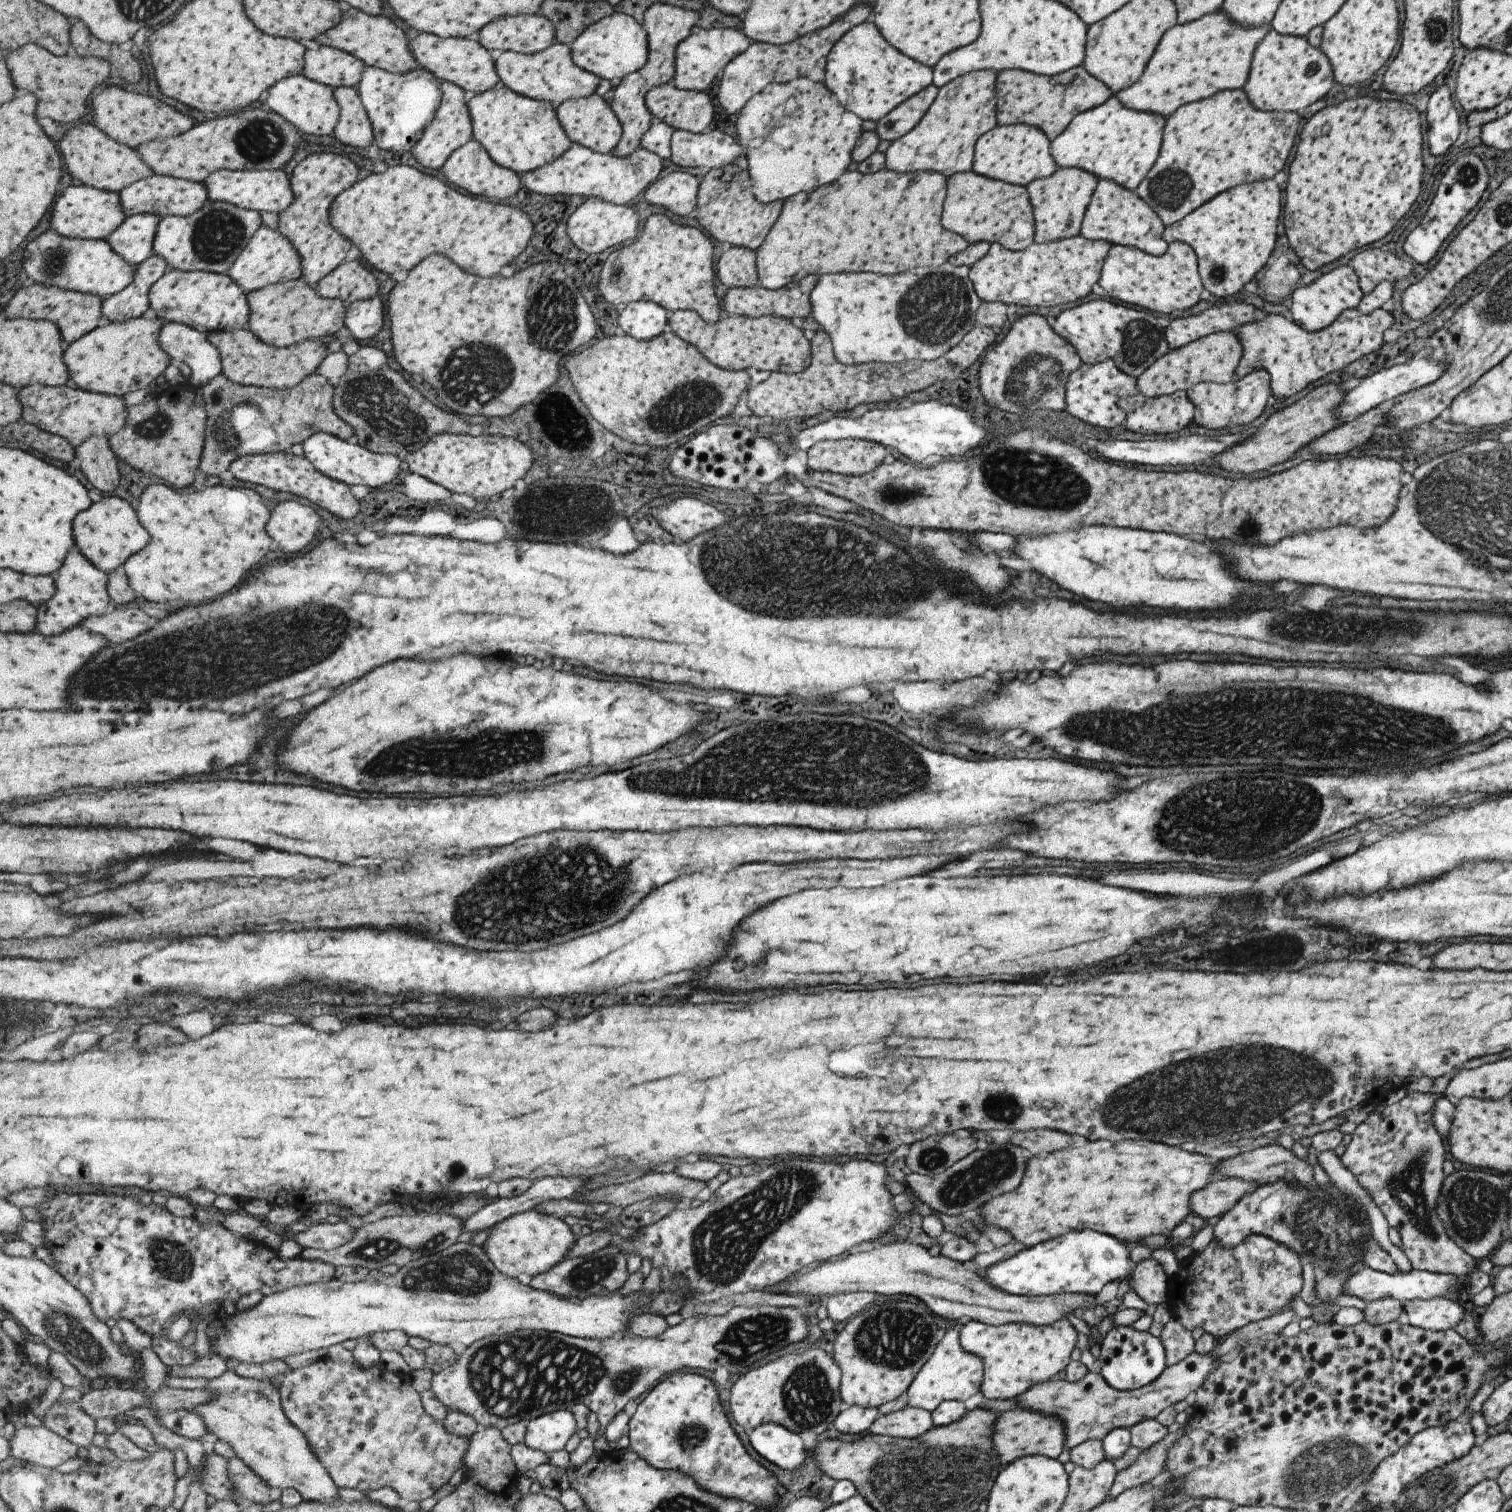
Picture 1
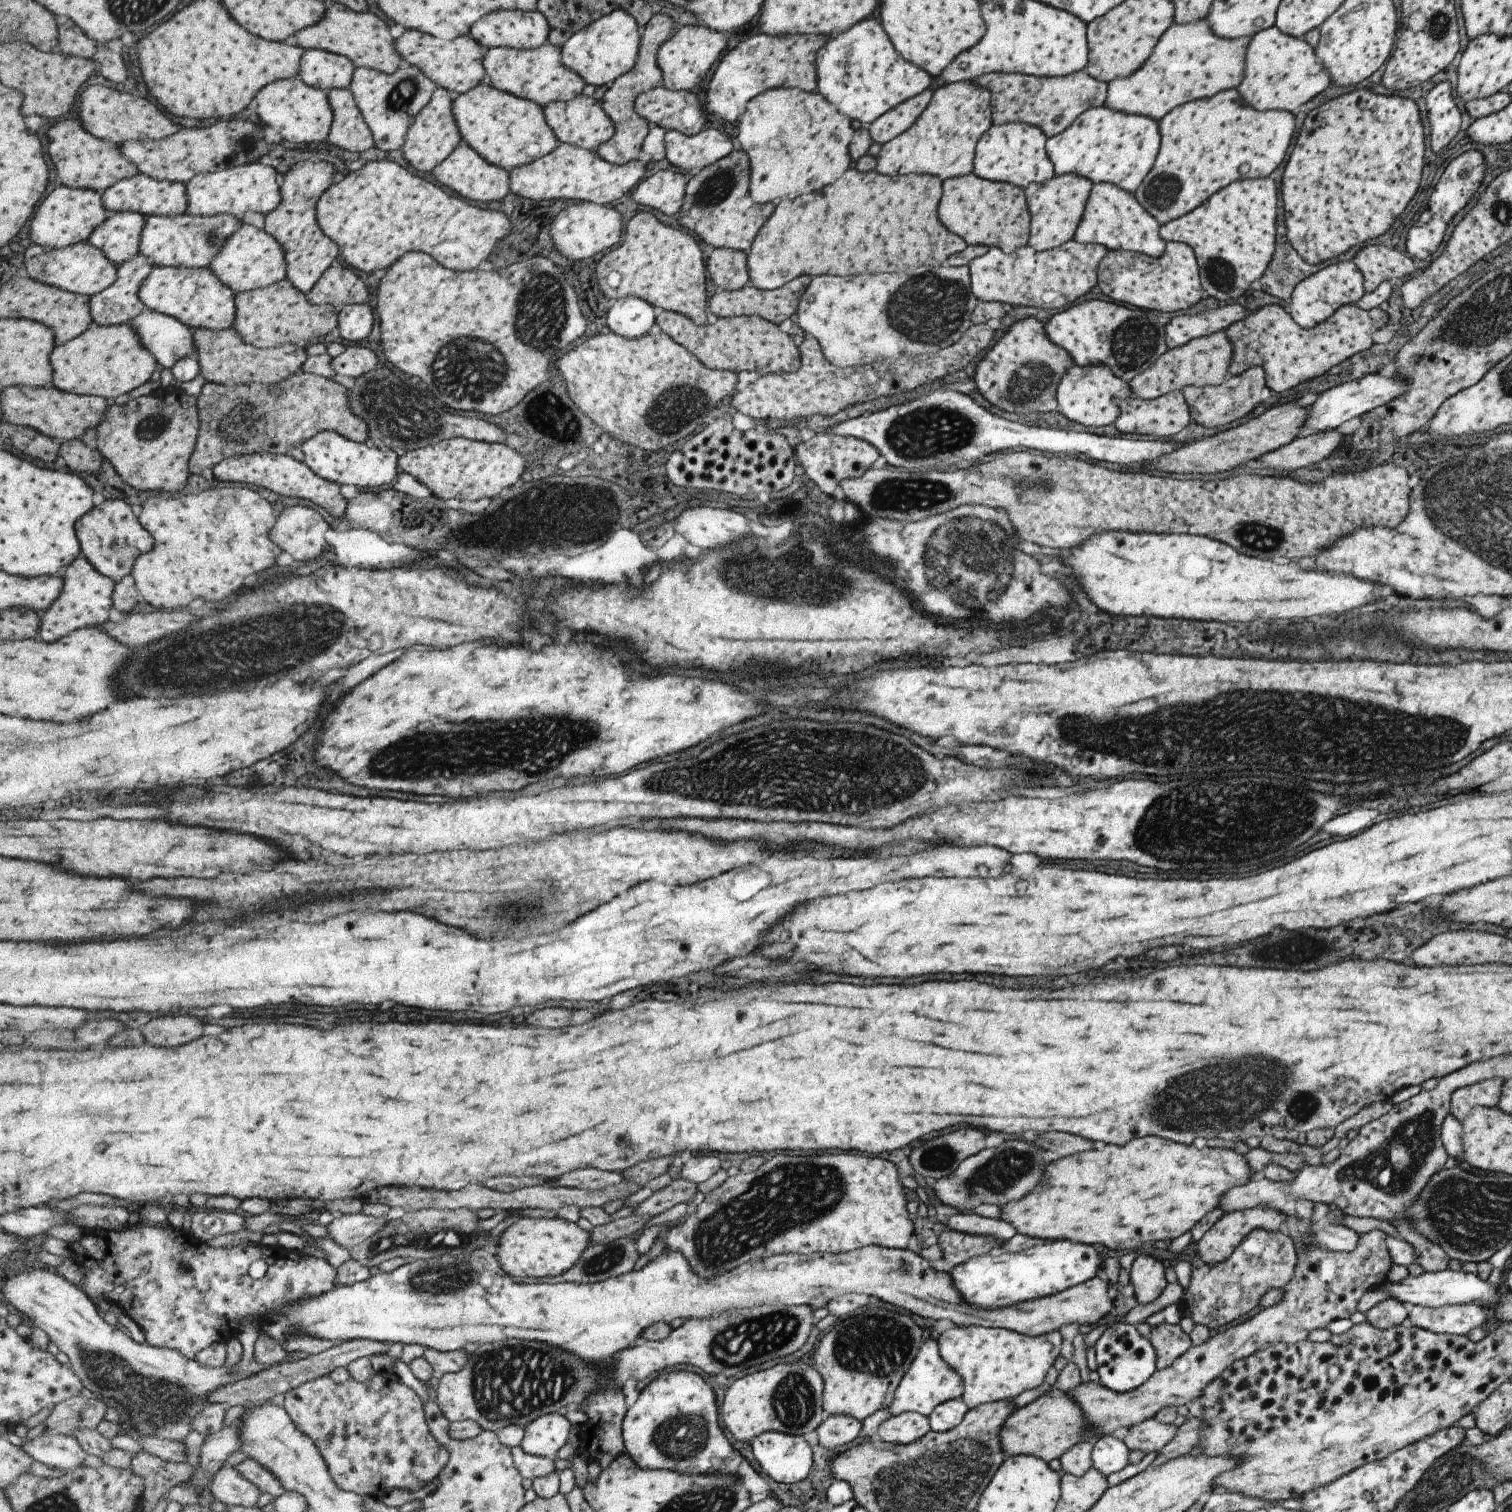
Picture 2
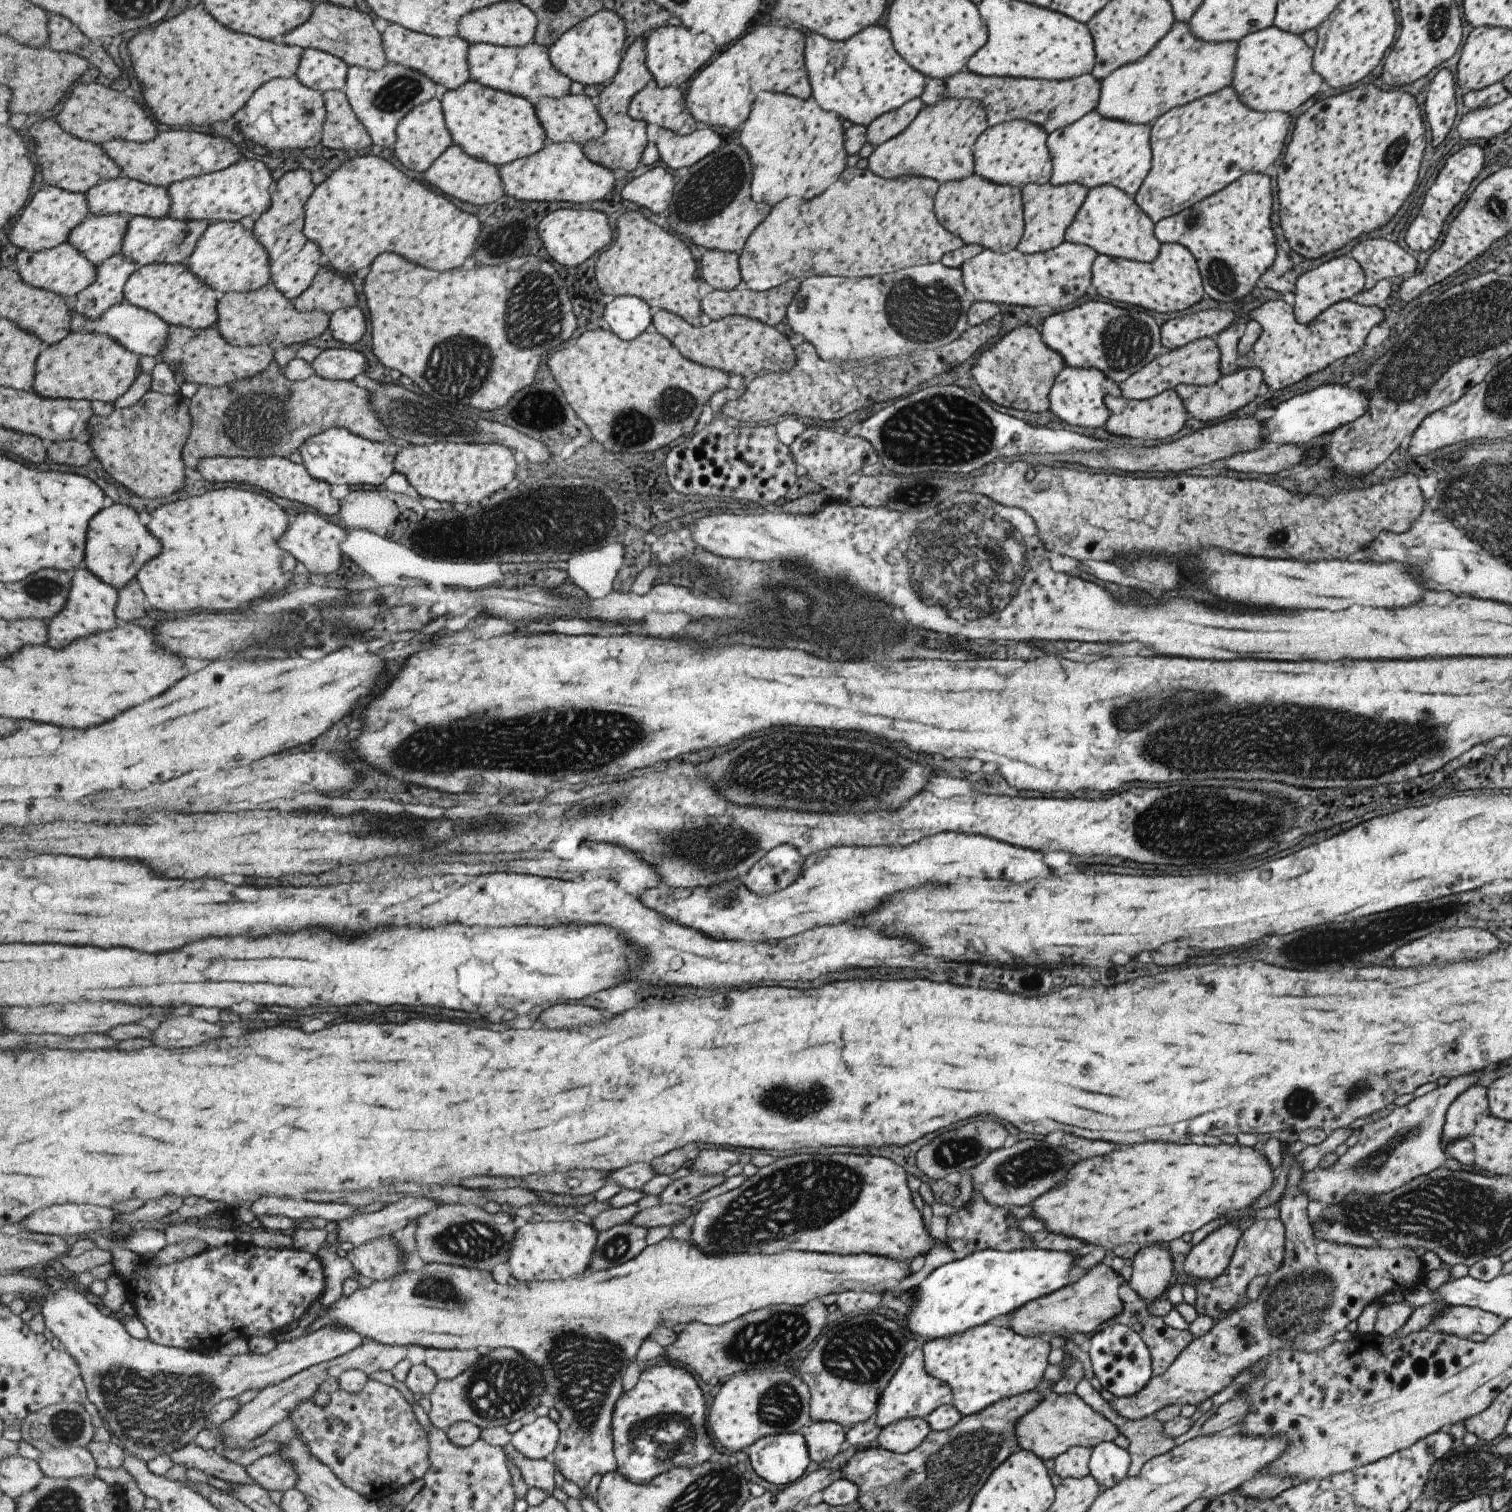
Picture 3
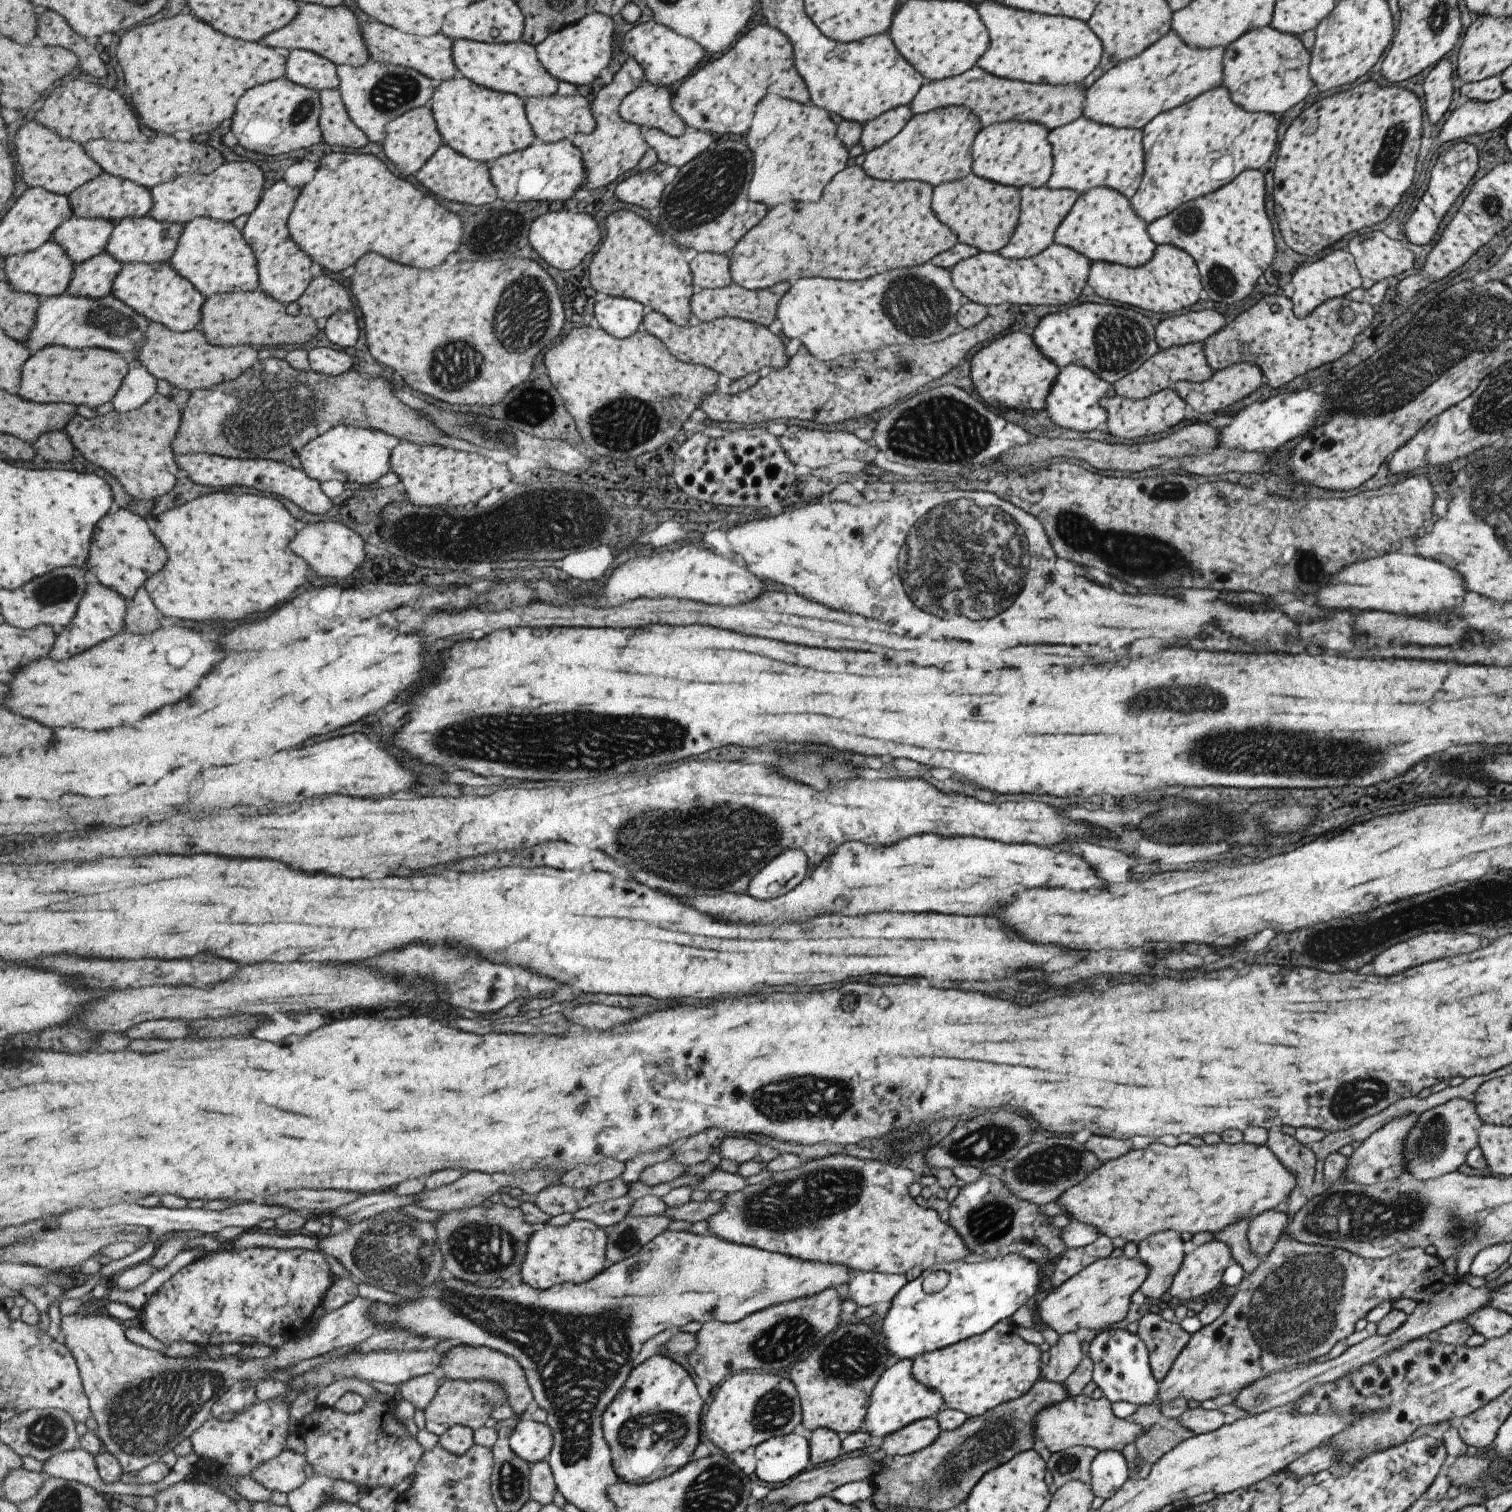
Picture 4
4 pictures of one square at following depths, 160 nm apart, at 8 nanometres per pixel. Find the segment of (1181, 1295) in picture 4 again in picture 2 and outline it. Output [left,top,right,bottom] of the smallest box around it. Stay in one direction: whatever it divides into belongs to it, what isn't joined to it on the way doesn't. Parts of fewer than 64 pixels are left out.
[1192,1206,1286,1266]

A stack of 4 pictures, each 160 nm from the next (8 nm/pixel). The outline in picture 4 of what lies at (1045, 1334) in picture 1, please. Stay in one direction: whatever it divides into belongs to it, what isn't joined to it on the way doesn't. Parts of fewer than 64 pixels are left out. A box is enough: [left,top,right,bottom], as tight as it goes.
[910,1321,1042,1418]

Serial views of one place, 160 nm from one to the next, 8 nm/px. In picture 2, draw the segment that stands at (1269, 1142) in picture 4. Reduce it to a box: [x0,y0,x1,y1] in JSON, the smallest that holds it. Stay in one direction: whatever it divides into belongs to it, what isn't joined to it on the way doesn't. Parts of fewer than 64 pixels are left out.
[1069,1215,1391,1442]

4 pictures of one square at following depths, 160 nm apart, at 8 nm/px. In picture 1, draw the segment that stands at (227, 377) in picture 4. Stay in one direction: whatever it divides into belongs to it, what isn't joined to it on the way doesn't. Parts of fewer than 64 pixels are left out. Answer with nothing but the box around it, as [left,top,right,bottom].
[209,328,328,389]

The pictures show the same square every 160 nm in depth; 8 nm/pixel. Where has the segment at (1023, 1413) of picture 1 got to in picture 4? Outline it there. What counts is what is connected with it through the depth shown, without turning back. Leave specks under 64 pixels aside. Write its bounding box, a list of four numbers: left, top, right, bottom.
[1033,1393,1143,1453]

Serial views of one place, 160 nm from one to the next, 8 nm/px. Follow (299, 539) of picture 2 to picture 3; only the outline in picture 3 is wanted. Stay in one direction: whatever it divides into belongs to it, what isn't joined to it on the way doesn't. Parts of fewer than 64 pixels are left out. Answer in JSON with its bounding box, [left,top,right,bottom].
[280,512,348,575]

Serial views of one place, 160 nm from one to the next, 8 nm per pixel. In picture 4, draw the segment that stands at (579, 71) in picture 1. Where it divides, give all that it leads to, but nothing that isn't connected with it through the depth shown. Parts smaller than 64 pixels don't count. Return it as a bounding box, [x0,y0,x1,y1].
[453,39,559,100]

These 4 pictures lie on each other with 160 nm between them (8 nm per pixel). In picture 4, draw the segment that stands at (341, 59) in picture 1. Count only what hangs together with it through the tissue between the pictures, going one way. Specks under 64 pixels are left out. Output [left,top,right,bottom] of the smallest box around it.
[286,49,340,92]

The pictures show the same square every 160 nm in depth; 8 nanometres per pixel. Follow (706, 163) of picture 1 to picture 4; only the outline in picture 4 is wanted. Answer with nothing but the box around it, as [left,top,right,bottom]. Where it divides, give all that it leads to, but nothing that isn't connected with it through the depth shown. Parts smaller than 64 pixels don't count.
[644,127,713,169]

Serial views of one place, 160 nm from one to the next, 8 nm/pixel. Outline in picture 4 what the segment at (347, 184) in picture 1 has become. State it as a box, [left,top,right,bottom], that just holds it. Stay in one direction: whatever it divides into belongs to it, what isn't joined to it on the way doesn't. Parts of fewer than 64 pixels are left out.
[242,179,313,305]

